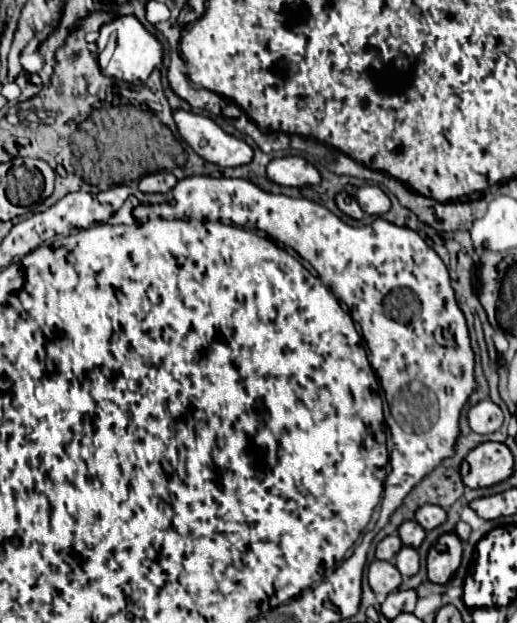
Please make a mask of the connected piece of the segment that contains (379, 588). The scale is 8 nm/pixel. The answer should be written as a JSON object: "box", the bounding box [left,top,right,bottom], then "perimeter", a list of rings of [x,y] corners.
{"box":[368,561,402,599],"perimeter":[[[372,561],[368,567],[368,581],[378,599],[396,591],[402,583],[402,575],[390,561]]]}

